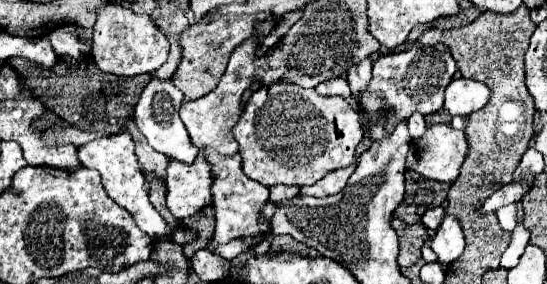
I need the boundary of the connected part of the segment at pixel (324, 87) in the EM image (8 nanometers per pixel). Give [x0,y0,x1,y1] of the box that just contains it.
[315,78,351,98]

